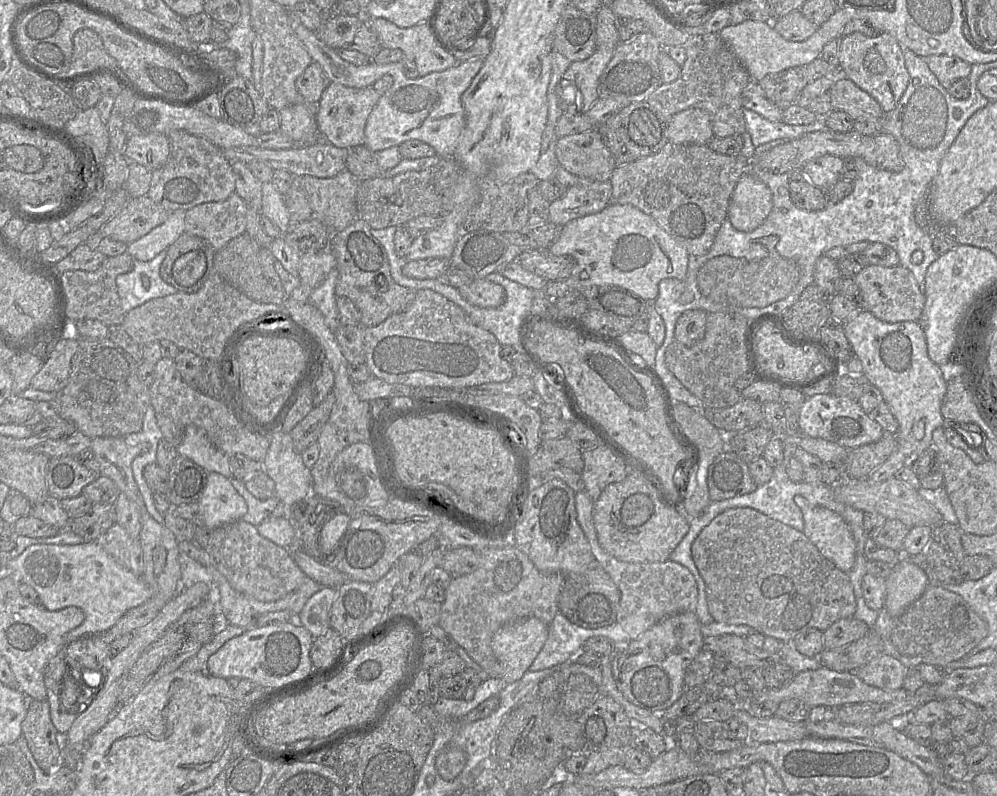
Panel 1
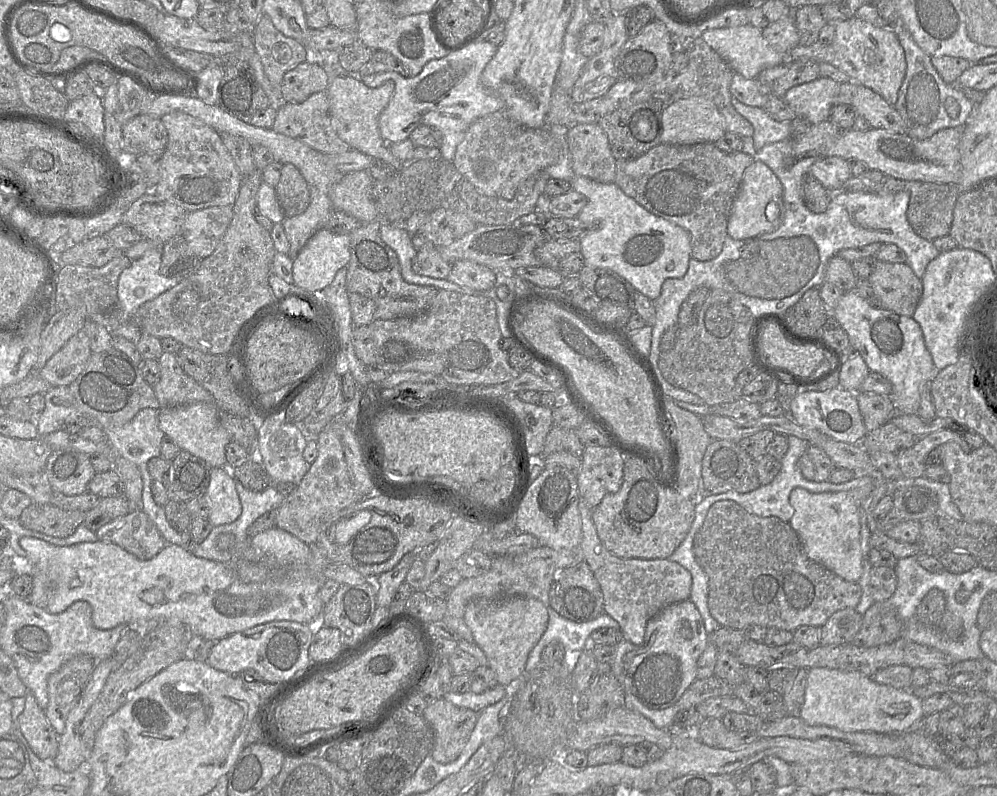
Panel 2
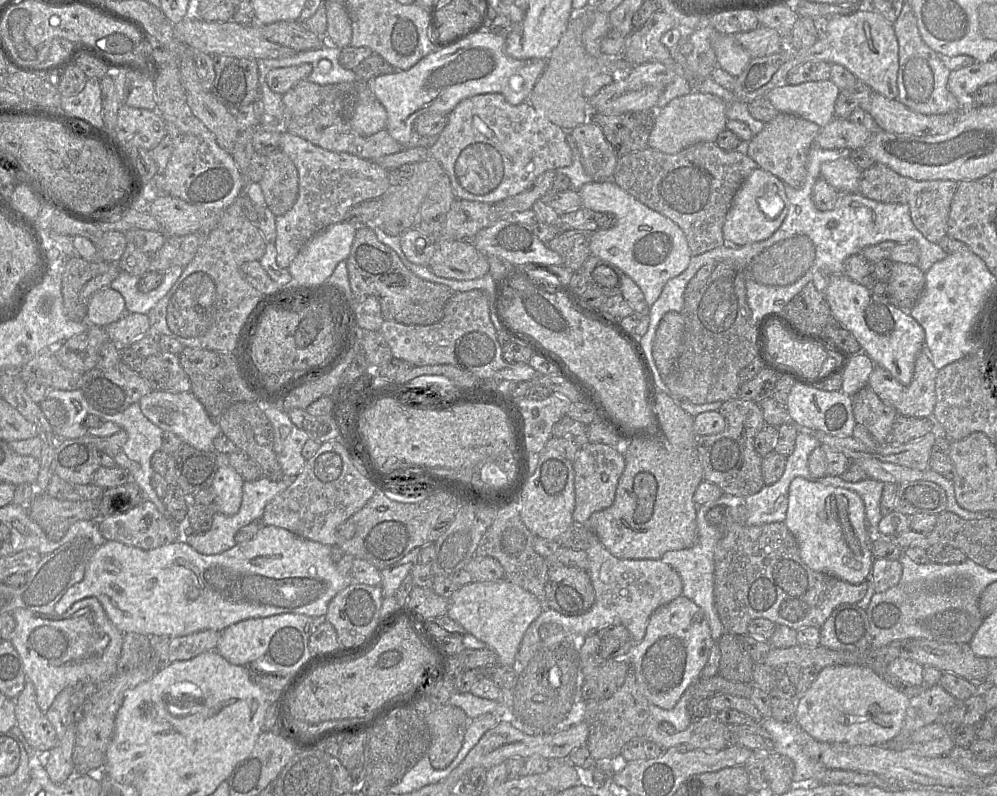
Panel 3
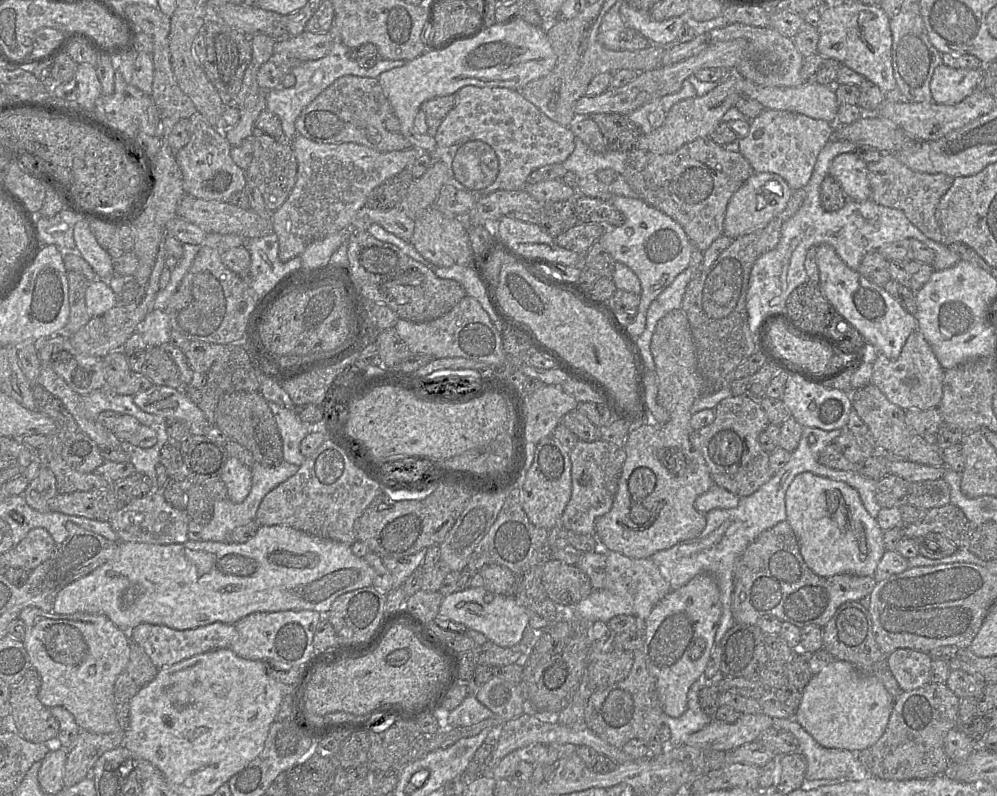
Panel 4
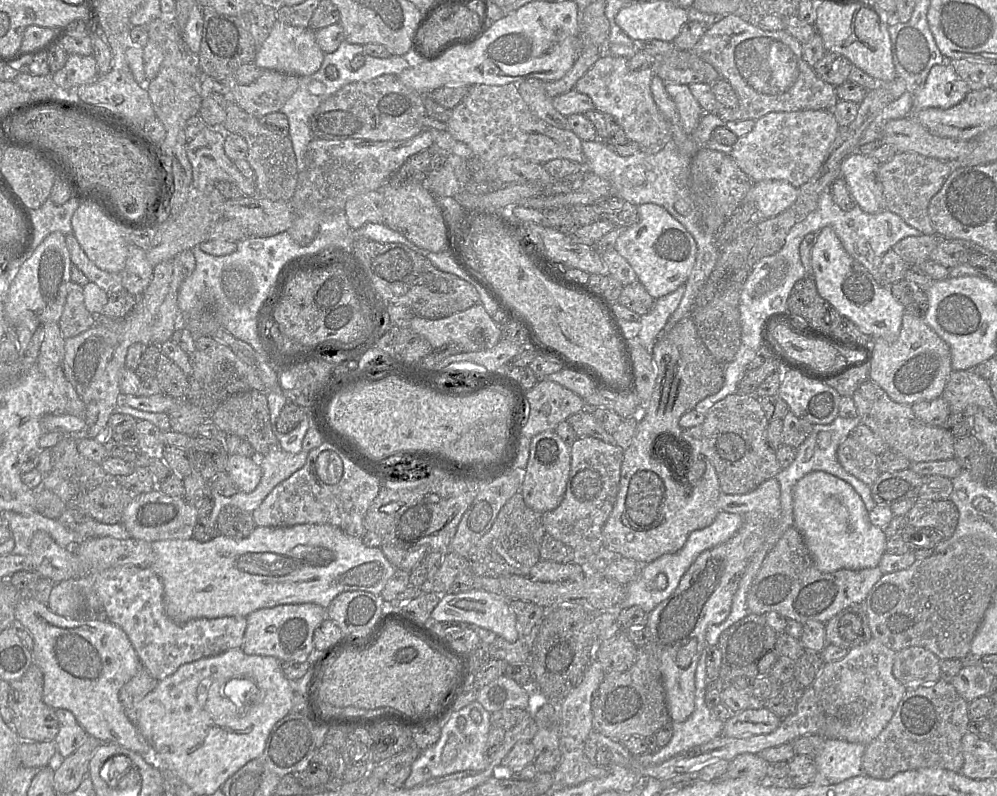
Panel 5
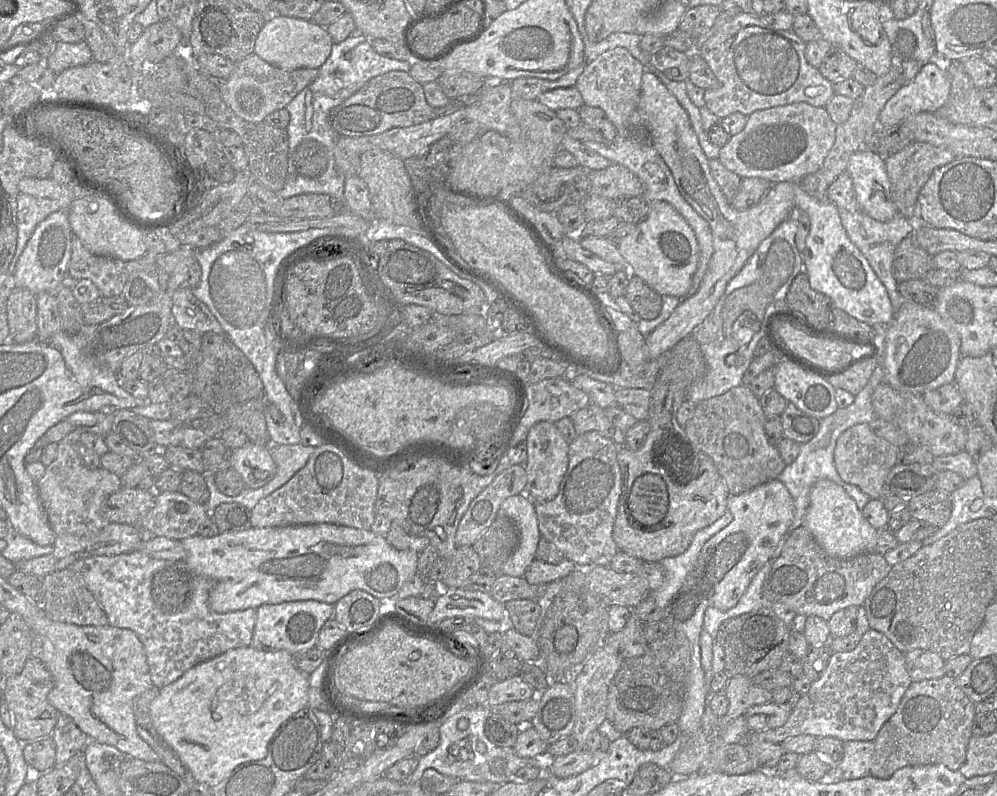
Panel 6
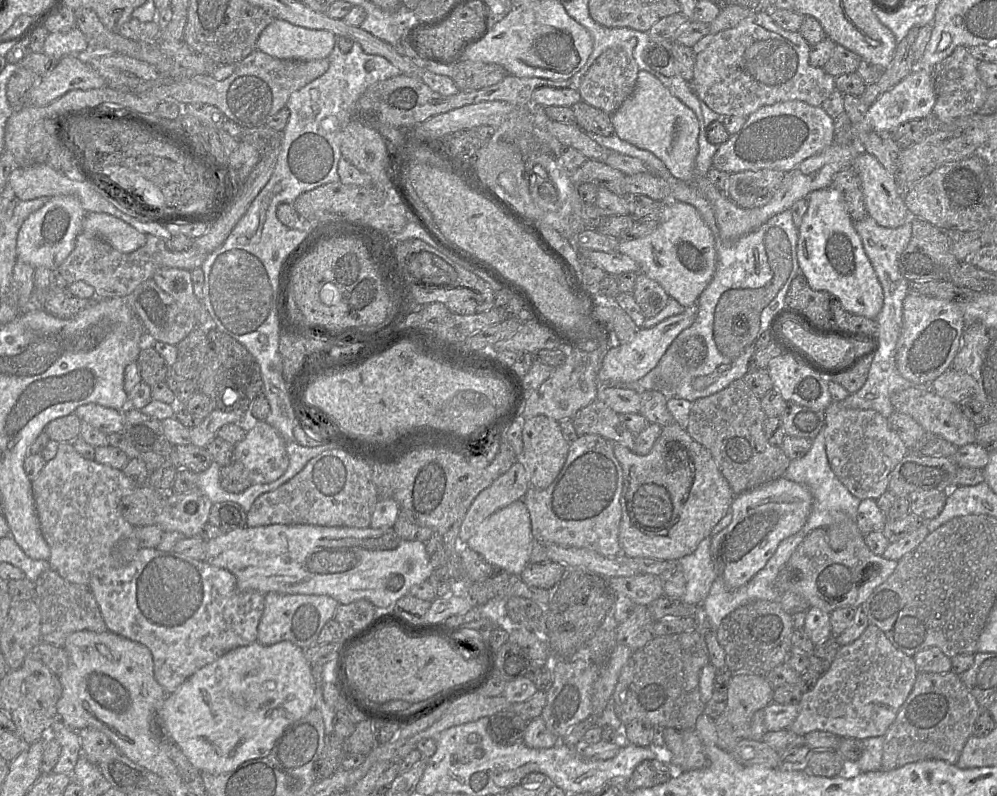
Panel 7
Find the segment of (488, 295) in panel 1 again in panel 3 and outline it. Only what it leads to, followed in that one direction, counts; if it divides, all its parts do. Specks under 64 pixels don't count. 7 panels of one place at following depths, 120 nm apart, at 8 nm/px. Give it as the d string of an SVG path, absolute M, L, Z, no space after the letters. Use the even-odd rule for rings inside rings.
M437 239L429 268L438 277L471 280L486 275L489 263L470 240Z

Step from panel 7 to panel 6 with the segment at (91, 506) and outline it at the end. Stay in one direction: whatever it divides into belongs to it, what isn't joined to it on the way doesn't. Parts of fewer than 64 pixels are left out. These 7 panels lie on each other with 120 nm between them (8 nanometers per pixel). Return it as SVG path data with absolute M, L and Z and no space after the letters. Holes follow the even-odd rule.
M74 429L58 443L55 460L46 467L43 477L36 482L41 503L56 535L97 534L110 523L101 516L102 503L122 488L120 476L103 467L89 469L83 464L78 453L82 432L84 431Z

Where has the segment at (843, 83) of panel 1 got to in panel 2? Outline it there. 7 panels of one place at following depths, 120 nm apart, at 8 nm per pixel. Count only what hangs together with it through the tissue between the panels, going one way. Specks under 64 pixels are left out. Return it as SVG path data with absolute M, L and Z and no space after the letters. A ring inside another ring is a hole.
M857 85L852 100L856 114L864 117L871 128L906 134L906 125L898 111L871 89Z

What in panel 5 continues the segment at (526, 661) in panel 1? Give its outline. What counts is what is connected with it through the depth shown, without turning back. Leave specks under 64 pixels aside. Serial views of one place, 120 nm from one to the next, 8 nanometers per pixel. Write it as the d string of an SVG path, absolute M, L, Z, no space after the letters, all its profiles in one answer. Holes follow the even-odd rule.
M480 589L441 595L441 600L431 613L431 619L437 622L467 622L484 628L508 642L515 642L519 638L517 621L509 601L503 595L491 594Z

